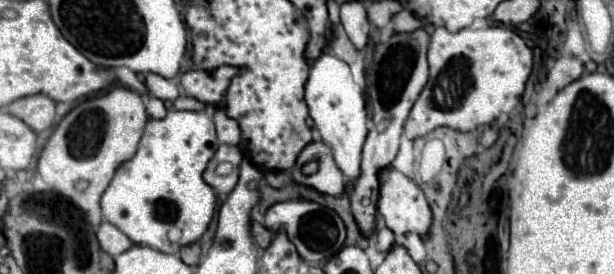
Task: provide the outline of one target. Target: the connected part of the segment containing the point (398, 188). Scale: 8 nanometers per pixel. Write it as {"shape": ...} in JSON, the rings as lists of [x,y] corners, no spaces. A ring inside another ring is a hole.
{"shape":[[[387,168],[381,172],[381,192],[379,192],[377,208],[379,208],[379,214],[385,218],[385,224],[397,236],[405,236],[407,232],[415,232],[419,236],[429,234],[433,214],[431,214],[431,208],[429,208],[429,202],[427,202],[423,190],[413,180],[409,180],[401,172],[395,172],[393,168]]]}

